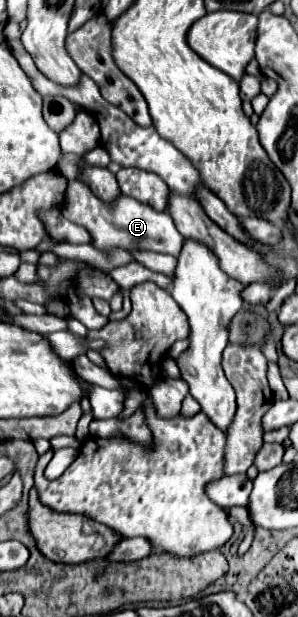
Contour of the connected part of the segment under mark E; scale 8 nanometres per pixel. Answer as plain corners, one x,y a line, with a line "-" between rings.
70,180
62,204
62,214
70,222
86,228
92,236
92,246
98,250
112,250
112,248
124,248
124,250
152,250
162,254
176,256
180,252
180,242
184,242
182,234
172,226
172,218
168,218
166,212
152,210
150,206
144,206
142,202
136,202
134,198
128,198
120,194
112,202
104,202
88,190
86,184
78,180

